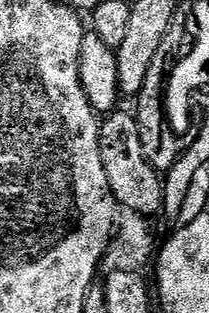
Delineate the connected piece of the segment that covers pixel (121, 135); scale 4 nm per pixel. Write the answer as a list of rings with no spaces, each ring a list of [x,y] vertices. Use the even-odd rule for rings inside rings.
[[[117,108],[101,121],[100,151],[117,203],[121,207],[133,206],[140,214],[159,215],[164,204],[165,179],[146,156],[135,113]]]

